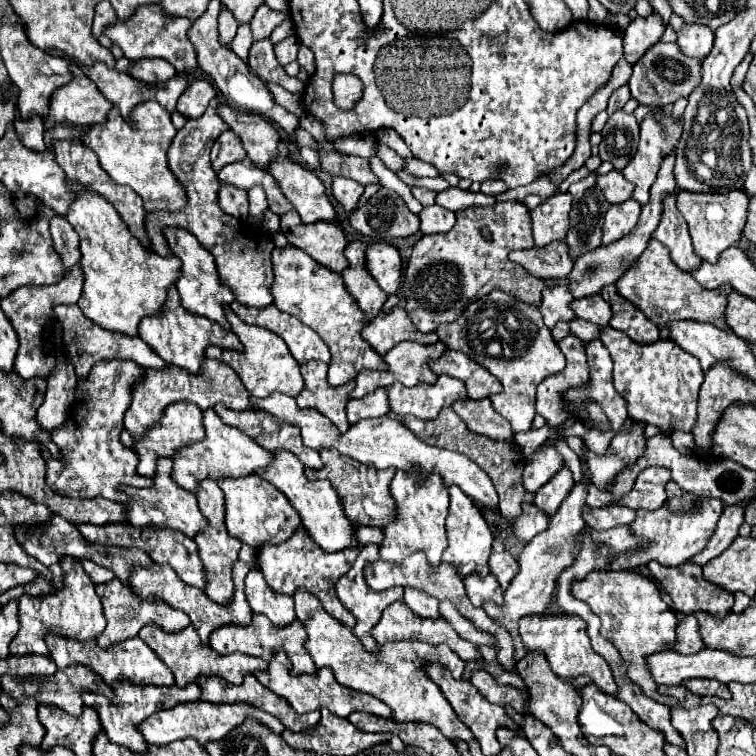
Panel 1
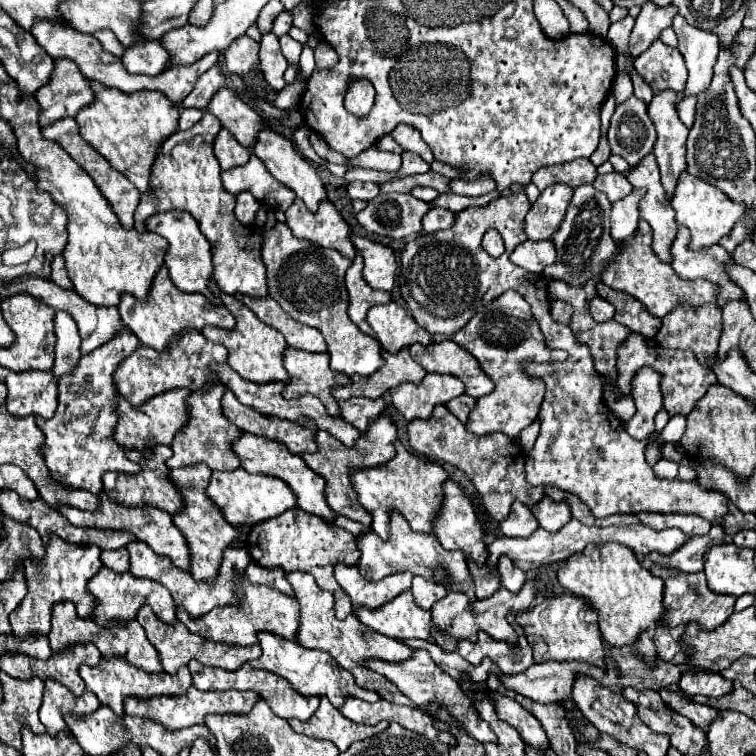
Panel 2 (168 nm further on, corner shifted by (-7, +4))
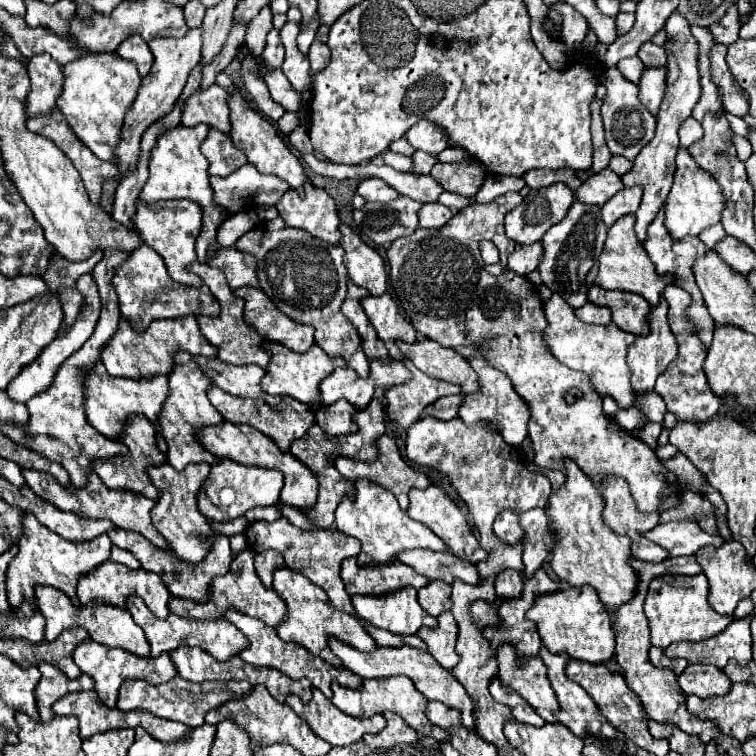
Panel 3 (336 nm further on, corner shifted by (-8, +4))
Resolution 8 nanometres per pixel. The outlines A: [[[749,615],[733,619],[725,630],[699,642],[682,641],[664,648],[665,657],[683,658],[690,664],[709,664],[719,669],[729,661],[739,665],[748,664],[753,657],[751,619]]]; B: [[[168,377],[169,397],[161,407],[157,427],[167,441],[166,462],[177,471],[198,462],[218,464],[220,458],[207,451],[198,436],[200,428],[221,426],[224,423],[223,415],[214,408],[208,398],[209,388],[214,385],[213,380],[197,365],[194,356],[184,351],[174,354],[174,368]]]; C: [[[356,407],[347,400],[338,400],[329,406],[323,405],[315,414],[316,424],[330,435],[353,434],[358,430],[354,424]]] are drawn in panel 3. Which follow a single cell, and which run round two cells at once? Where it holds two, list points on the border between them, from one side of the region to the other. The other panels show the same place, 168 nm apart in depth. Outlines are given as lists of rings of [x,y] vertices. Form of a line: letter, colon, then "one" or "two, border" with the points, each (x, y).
A: one
B: one
C: one

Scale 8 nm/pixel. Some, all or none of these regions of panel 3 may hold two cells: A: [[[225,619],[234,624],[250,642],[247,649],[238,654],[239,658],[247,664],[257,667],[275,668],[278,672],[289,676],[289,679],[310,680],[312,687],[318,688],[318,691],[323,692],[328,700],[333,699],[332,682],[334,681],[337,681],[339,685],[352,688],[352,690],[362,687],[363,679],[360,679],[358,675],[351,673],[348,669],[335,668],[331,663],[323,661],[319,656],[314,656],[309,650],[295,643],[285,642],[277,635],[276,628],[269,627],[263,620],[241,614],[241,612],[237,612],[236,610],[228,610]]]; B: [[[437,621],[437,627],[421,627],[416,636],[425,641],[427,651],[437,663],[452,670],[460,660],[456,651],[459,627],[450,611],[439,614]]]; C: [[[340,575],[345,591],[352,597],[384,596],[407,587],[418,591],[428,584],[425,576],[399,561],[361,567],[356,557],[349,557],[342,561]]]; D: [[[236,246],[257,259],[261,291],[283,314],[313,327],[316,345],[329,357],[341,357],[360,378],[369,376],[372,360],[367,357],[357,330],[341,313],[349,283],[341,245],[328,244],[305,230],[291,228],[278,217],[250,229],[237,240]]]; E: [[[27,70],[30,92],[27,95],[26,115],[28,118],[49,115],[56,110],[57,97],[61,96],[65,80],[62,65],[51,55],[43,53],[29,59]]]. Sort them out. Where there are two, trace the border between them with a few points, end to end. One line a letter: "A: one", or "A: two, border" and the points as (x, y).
A: one
B: one
C: one
D: one
E: one

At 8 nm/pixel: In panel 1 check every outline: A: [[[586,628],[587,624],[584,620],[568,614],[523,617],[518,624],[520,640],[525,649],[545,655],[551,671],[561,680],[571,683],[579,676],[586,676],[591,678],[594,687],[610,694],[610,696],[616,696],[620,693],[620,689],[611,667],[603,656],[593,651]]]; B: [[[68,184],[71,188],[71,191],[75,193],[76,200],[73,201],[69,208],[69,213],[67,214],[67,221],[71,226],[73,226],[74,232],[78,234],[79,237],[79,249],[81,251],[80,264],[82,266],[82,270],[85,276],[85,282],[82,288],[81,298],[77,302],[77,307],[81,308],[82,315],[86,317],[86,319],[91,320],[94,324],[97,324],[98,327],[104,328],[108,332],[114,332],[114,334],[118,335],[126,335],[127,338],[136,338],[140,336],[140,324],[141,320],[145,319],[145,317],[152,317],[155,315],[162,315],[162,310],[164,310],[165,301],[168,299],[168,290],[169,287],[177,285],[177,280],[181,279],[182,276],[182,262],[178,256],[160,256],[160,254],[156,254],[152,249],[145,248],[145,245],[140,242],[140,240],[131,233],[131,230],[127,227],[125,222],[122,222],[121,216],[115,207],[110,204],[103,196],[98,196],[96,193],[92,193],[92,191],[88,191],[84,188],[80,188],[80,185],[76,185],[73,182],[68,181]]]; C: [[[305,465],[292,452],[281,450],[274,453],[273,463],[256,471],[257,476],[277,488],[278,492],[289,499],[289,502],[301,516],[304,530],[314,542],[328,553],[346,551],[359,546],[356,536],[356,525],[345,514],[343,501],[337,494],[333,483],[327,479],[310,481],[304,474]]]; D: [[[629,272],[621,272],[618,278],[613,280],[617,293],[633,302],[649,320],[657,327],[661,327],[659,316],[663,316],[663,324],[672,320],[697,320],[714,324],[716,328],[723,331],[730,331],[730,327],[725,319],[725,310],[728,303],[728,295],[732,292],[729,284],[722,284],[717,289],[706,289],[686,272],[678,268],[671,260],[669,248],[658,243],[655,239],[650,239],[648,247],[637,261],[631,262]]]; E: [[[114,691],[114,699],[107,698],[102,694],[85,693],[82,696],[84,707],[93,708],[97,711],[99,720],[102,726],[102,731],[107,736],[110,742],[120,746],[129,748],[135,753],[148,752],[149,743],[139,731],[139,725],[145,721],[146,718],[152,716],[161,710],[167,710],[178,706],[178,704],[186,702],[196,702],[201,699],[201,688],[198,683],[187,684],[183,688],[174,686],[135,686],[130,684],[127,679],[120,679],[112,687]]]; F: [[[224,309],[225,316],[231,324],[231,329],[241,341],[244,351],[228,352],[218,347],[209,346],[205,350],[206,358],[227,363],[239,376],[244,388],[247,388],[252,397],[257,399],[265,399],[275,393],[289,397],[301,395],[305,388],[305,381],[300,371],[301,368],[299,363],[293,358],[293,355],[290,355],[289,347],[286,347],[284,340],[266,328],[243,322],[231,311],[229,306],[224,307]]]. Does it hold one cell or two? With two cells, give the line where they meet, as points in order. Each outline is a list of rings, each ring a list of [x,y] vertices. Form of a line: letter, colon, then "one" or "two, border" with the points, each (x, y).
A: one
B: one
C: one
D: one
E: one
F: one

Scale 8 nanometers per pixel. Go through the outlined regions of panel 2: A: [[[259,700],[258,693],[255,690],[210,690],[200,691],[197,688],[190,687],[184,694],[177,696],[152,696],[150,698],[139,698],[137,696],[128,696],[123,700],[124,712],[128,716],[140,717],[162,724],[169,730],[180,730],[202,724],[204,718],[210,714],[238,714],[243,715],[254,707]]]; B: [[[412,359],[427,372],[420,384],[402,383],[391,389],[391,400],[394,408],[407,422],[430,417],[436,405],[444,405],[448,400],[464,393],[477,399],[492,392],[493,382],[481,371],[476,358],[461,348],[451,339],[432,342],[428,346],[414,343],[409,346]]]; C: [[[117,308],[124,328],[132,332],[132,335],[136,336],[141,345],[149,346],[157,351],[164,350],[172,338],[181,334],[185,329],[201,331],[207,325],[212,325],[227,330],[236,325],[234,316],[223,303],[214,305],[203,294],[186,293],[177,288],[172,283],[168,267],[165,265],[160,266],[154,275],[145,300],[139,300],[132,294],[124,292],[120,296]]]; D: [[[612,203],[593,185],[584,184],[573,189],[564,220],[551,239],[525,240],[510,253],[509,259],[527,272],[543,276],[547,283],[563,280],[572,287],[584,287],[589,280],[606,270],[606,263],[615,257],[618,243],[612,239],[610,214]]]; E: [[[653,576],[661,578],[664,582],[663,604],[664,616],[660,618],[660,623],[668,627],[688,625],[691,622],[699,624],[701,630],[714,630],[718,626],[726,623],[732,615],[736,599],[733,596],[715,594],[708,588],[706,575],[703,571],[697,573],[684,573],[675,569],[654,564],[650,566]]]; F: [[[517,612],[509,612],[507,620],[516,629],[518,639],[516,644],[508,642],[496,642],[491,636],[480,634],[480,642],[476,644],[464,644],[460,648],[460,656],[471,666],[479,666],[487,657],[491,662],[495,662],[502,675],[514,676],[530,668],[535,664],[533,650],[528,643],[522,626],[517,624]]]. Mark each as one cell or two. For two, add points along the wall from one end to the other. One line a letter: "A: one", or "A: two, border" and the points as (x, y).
A: one
B: two, border (427, 373), (454, 375), (463, 383), (465, 392)
C: one
D: two, border (551, 239), (556, 257), (541, 274)
E: one
F: one

